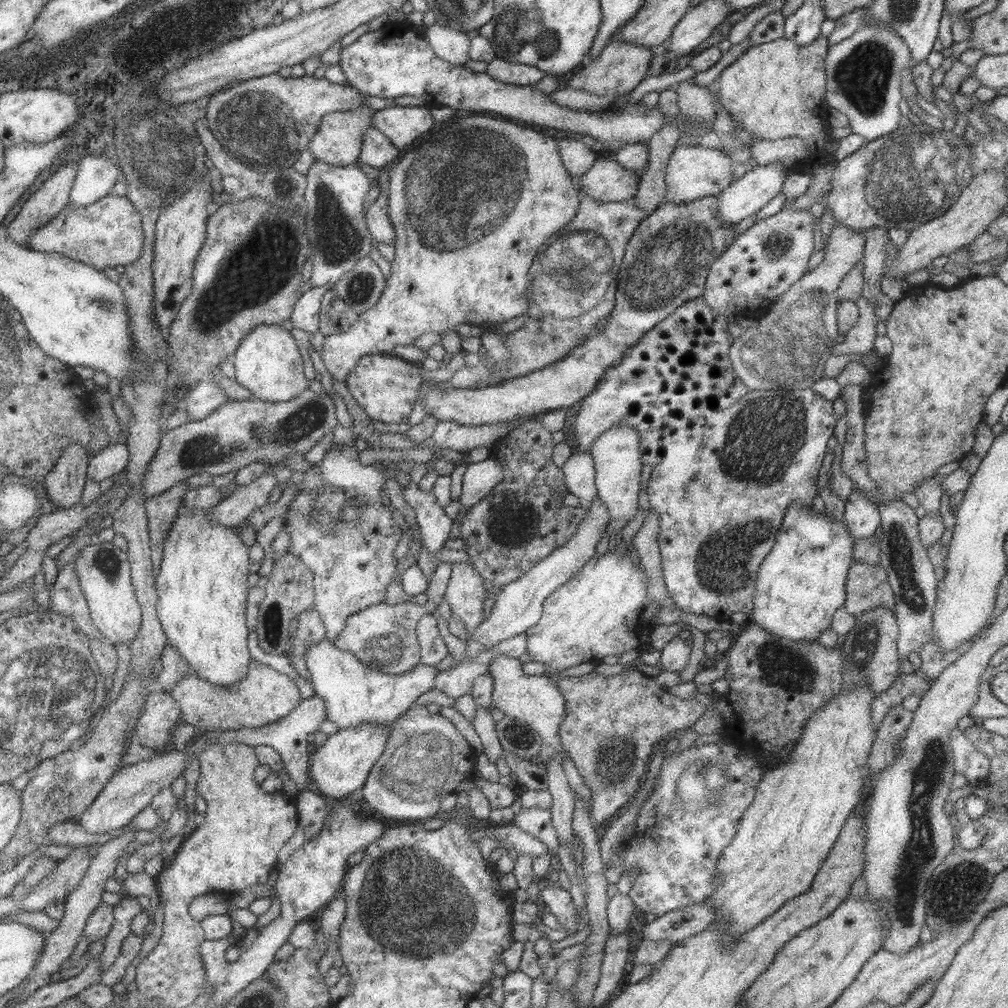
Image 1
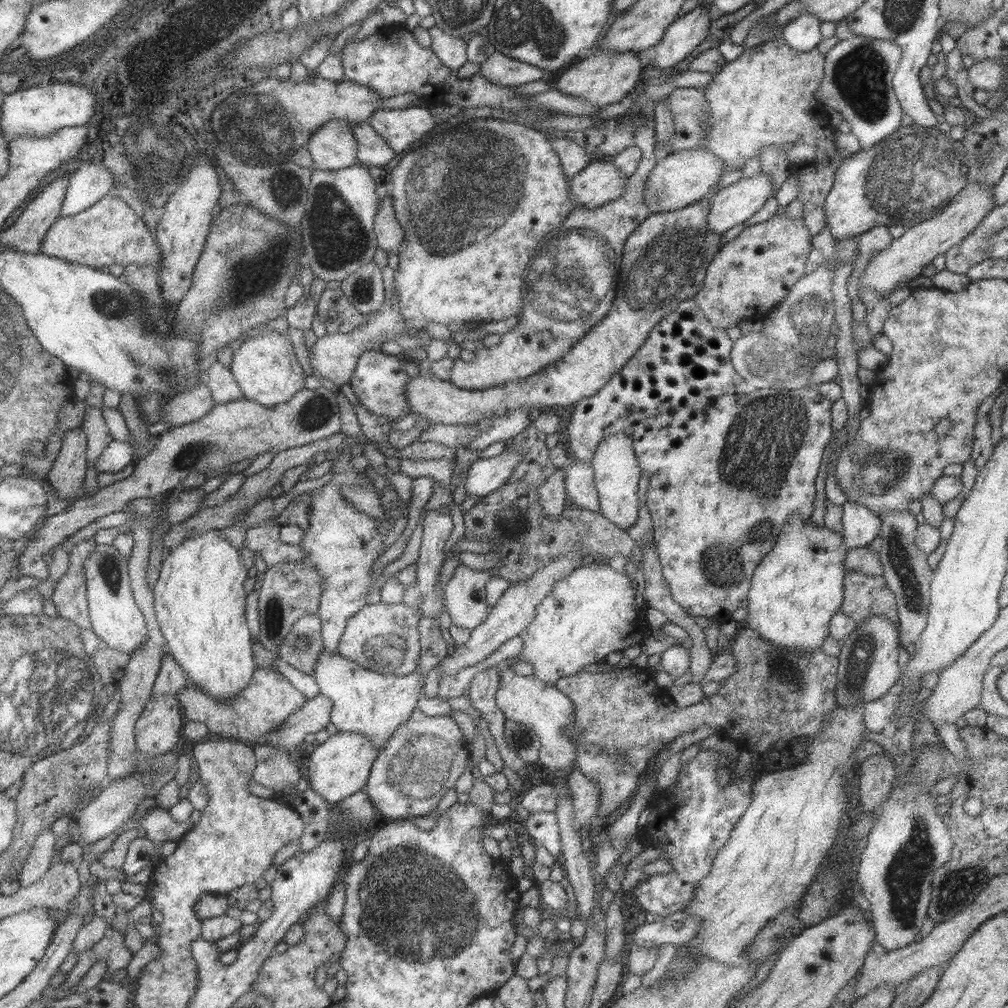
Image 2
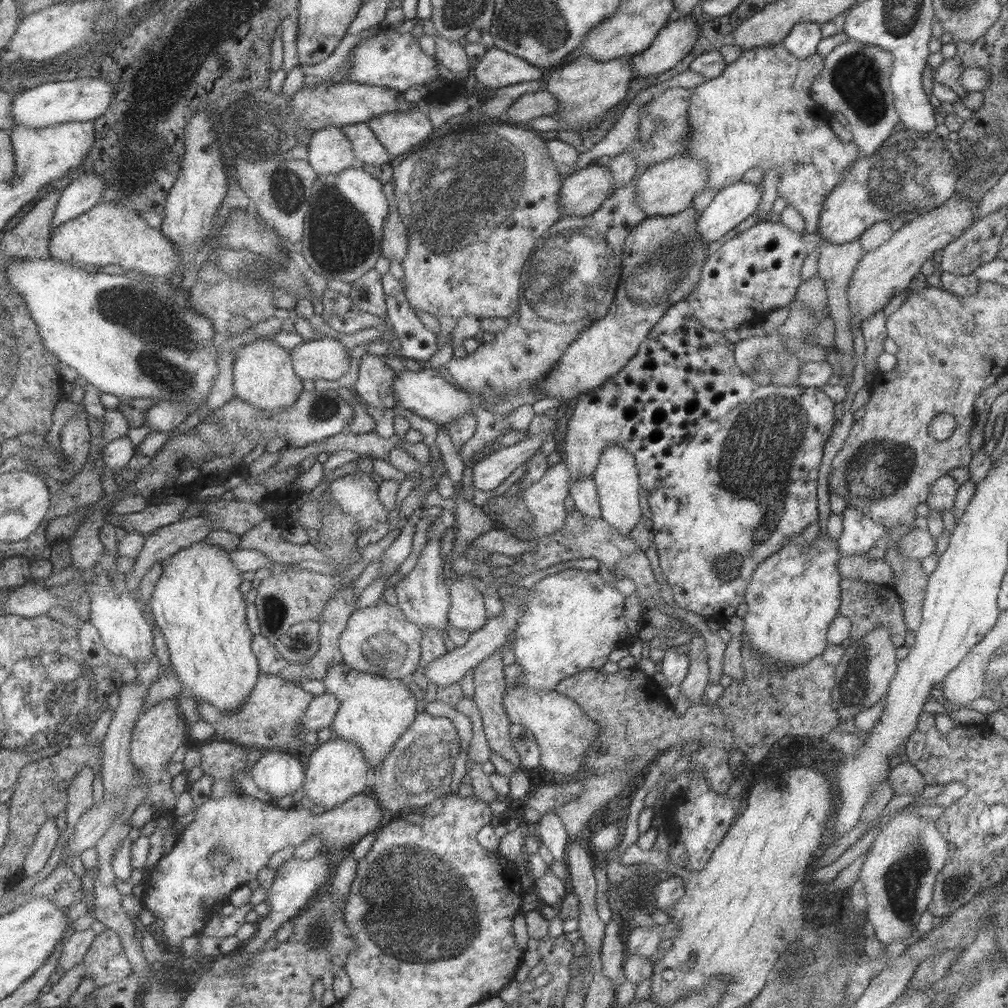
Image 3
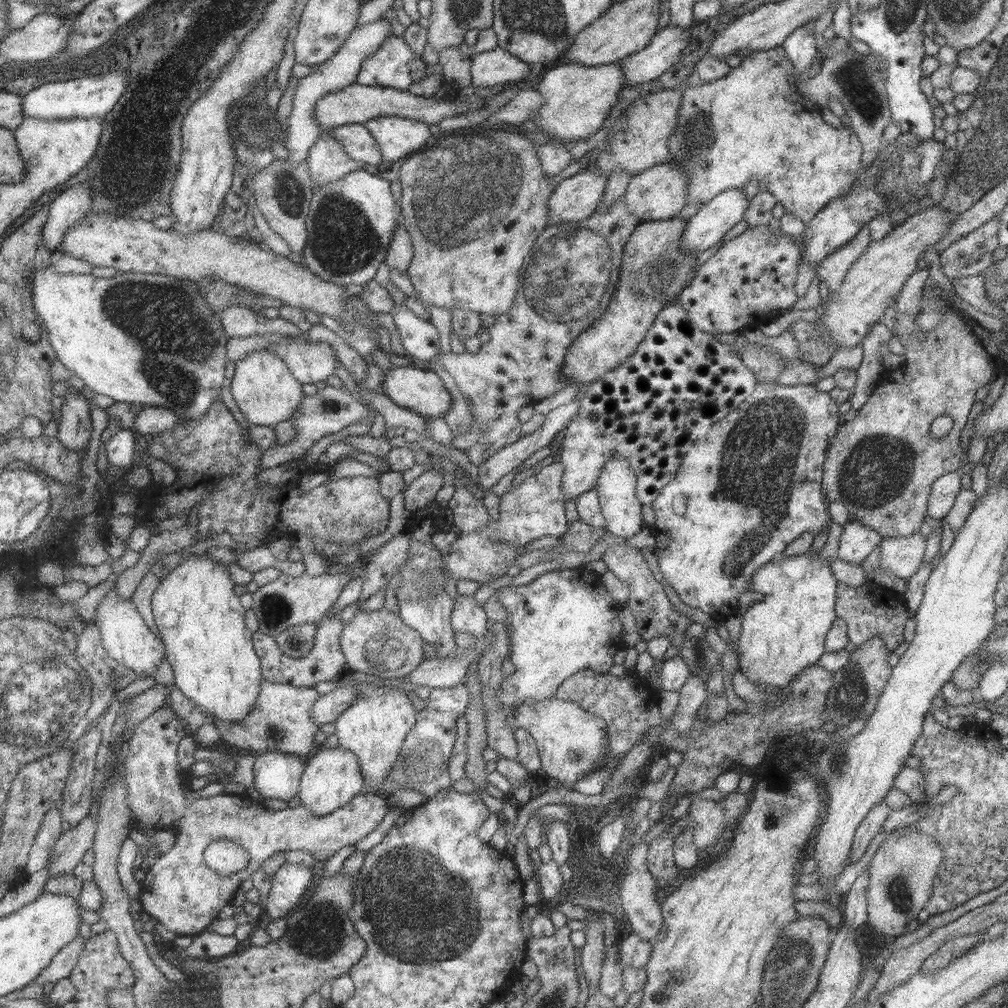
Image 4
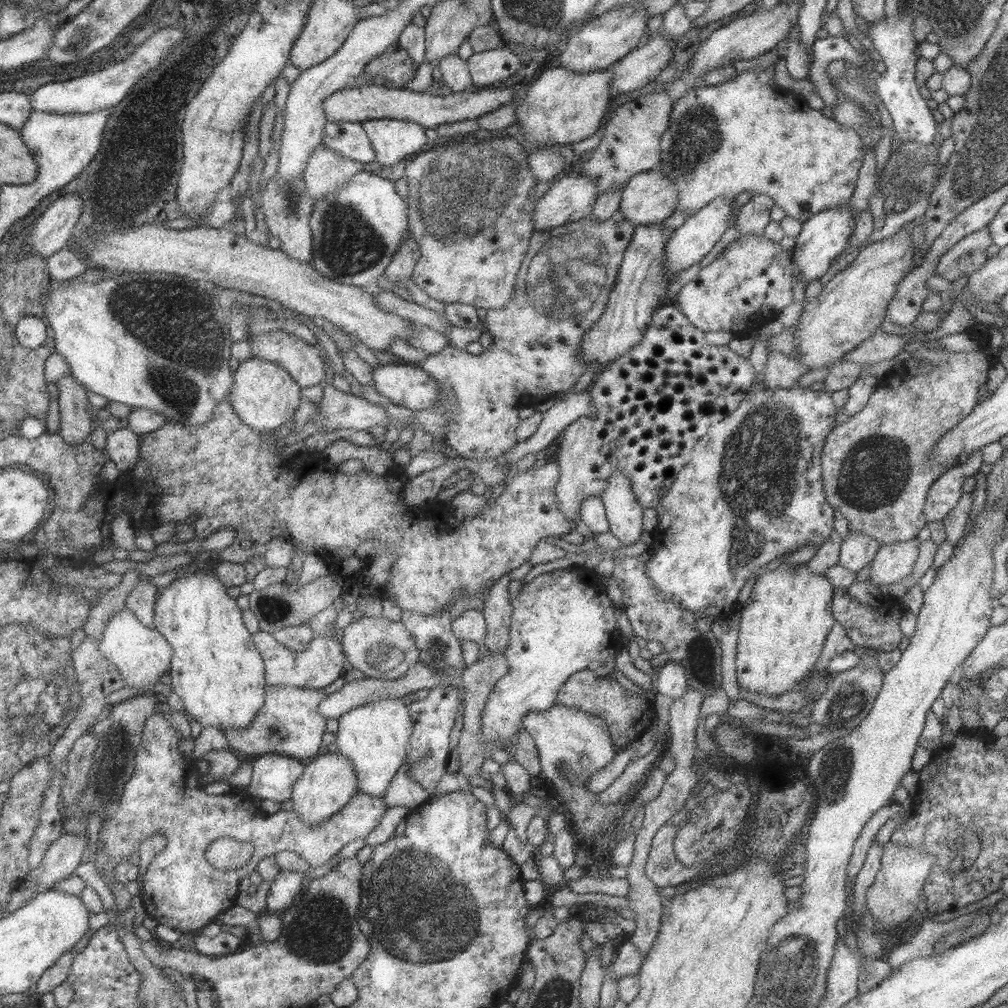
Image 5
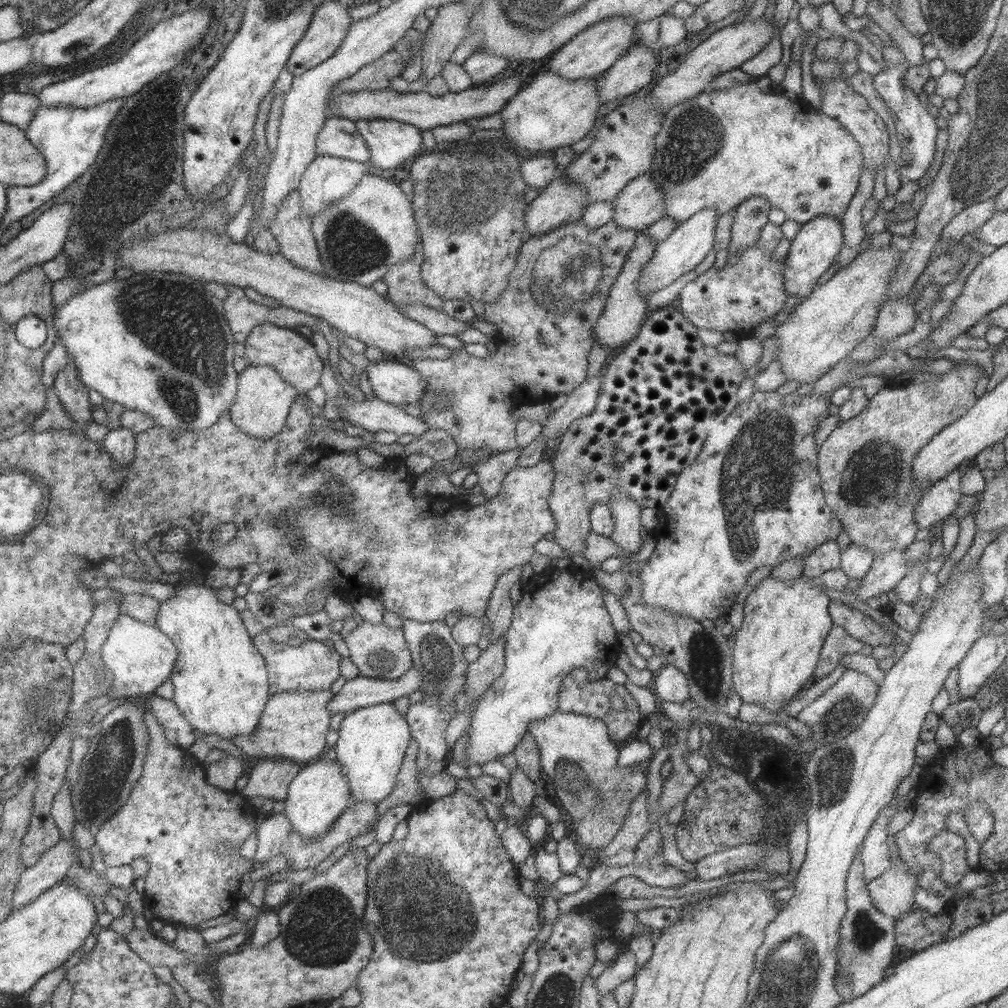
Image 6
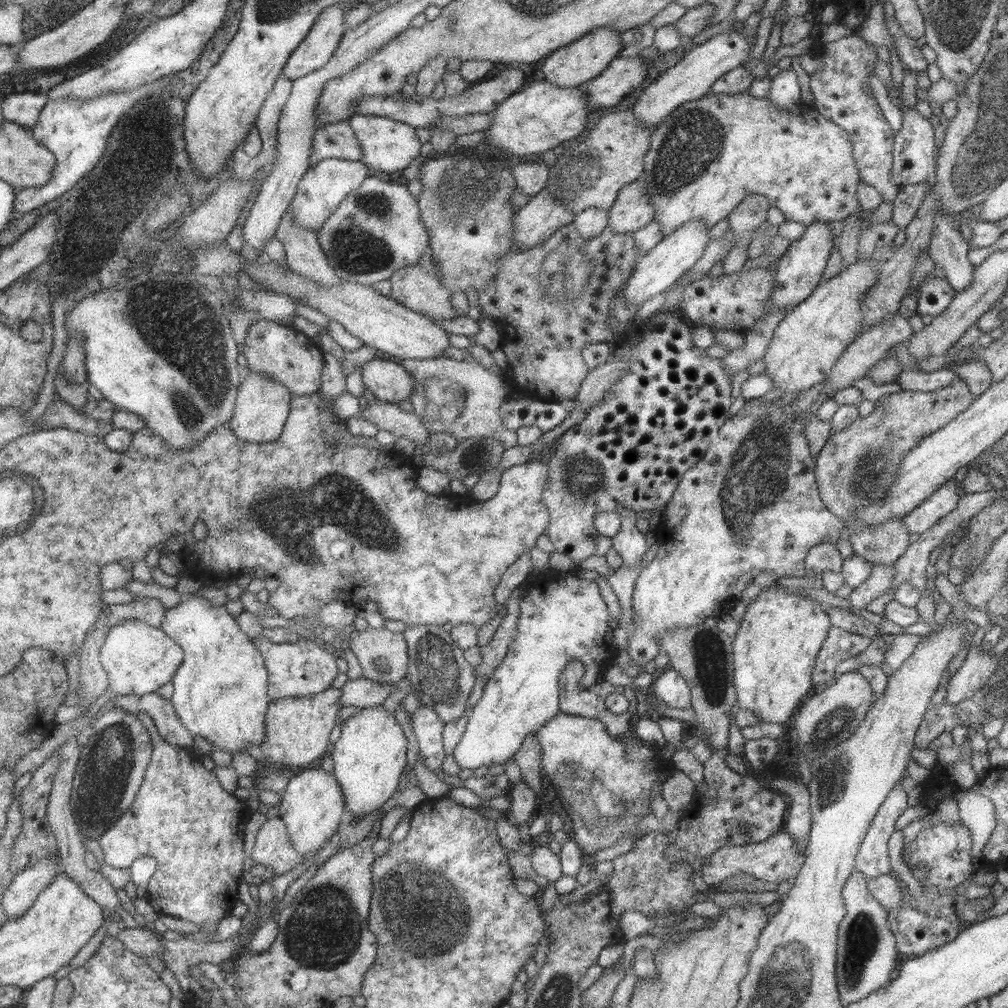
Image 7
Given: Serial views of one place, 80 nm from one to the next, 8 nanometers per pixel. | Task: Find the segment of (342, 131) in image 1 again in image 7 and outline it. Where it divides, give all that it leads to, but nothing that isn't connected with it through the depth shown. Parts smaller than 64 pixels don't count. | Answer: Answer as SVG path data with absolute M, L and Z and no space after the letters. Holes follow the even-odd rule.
M328 158L308 167L296 188L294 197L290 200L289 208L292 221L303 228L315 231L322 222L336 209L336 206L356 188L359 188L367 177L368 166L359 161Z

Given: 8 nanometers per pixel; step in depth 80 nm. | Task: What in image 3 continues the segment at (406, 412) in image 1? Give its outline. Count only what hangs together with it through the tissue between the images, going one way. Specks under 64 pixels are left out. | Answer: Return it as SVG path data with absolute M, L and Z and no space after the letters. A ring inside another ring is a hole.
M361 354L359 360L359 375L355 381L355 391L363 402L376 409L395 410L397 400L391 392L395 372L388 368L381 356Z

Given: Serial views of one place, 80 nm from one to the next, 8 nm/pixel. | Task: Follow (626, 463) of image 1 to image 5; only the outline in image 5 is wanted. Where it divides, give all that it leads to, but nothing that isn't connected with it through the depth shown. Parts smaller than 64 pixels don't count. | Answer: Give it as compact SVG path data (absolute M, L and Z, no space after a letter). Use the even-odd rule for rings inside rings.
M613 471L606 480L605 490L599 497L605 509L608 531L618 538L623 546L633 546L641 530L642 507L631 492L630 480Z

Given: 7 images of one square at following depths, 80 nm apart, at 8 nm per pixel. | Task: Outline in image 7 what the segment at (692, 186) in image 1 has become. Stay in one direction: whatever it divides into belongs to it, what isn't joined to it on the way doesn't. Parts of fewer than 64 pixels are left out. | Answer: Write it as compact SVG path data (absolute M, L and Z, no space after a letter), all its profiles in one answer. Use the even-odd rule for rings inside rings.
M642 178L635 179L632 183L623 185L608 211L608 227L614 233L632 233L654 220L654 206L646 195L646 188Z

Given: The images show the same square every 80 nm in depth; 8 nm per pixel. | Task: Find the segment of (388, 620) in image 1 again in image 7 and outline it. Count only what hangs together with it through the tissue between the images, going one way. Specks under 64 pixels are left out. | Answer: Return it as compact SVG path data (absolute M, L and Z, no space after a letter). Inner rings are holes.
M369 628L355 631L349 640L349 649L356 656L362 670L362 676L377 683L395 684L406 676L408 669L408 654L402 633L394 633L385 628Z

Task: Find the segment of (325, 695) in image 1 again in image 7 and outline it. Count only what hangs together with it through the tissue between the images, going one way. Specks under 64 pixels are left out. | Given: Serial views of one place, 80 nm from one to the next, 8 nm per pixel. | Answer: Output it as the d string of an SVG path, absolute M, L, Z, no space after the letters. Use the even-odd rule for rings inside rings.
M381 705L359 709L353 716L344 719L340 726L339 738L330 746L328 753L332 756L332 775L340 784L347 814L353 818L362 818L372 810L380 808L383 802L396 792L400 776L406 763L406 734L397 719Z

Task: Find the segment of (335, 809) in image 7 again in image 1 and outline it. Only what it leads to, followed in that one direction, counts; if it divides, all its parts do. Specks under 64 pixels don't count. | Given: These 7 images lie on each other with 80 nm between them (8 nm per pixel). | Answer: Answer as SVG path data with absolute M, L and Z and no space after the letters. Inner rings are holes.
M368 724L344 729L338 728L337 732L328 736L323 745L310 754L308 770L310 778L314 781L321 796L333 801L361 788L367 775L370 774L371 767L382 755L390 732L390 726Z

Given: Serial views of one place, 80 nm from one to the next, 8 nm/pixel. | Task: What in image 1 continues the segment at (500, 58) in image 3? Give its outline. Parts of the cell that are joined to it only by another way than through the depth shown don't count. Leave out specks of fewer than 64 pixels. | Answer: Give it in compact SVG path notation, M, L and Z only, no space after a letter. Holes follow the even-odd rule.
M497 57L487 63L485 73L498 81L532 87L544 75L542 70L534 66L507 62Z

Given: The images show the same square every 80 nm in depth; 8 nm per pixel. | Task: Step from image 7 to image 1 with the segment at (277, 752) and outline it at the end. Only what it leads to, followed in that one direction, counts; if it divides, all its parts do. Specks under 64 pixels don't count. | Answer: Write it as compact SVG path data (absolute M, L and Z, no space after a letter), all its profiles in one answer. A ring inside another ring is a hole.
M254 659L248 660L245 676L228 687L217 687L189 670L168 692L181 707L182 722L203 731L236 731L257 728L289 714L303 700L297 686L285 674Z

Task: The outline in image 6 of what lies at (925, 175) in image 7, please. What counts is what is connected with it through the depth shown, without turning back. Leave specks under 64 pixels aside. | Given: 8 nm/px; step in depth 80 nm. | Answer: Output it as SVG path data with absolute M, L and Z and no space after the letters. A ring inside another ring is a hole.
M894 38L890 39L892 43L883 45L881 56L883 58L886 70L877 73L873 77L872 86L875 92L884 100L889 110L893 112L894 128L896 130L896 139L901 147L899 157L895 165L897 166L897 173L899 173L899 180L901 182L909 182L919 180L934 157L935 150L935 136L937 136L937 126L933 121L933 116L927 112L923 103L917 99L909 86L903 82L905 72L909 68L908 60L905 60L904 54L897 46Z

